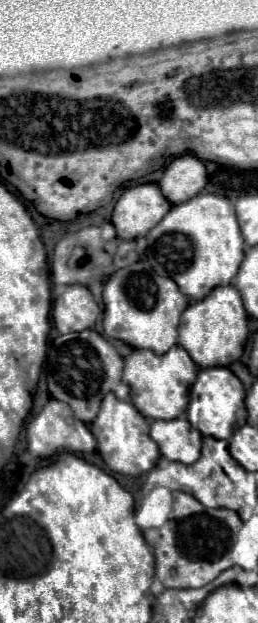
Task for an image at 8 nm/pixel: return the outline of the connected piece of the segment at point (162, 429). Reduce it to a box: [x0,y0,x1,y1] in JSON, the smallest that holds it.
[149,418,203,464]

